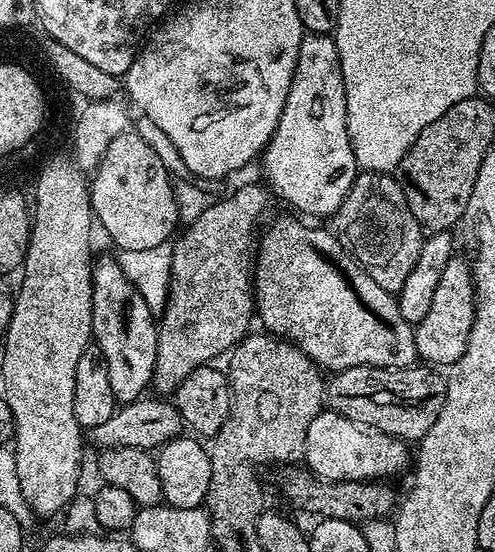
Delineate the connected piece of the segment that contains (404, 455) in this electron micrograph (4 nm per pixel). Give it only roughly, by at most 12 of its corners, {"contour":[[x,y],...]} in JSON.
{"contour":[[323,411],[305,468],[323,481],[394,479],[412,465],[399,437]]}

